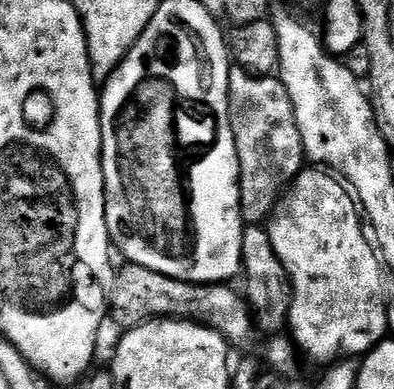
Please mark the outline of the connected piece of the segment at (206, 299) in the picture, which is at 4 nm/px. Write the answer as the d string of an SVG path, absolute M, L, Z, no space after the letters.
M125 263L116 273L114 295L110 300L110 320L121 324L121 329L137 328L147 320L171 318L194 320L197 324L220 332L229 345L244 344L254 333L254 317L247 299L227 283L191 284L158 274L146 266Z

